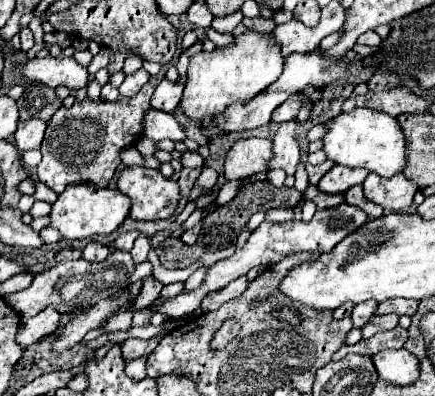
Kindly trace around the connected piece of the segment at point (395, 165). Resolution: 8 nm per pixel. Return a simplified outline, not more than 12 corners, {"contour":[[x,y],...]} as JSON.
{"contour":[[369,108],[329,120],[327,158],[383,178],[405,170],[399,122]]}

